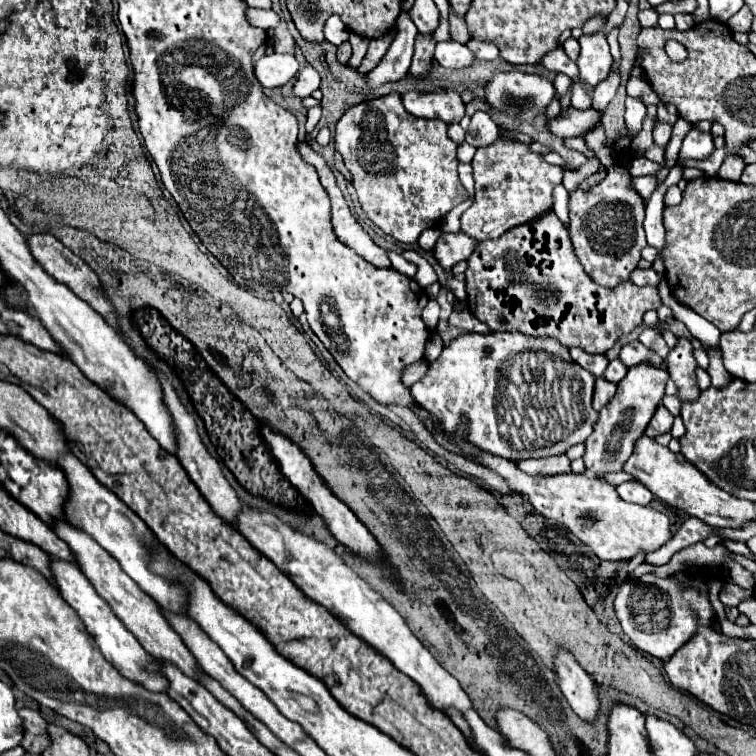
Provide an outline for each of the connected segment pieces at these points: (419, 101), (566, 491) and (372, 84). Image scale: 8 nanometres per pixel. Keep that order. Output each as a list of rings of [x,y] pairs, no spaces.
[[[407,92],[401,96],[405,110],[415,118],[439,118],[445,124],[459,122],[465,116],[465,104],[457,92]]]
[[[459,432],[455,436],[445,434],[451,442],[459,444],[465,452],[471,452],[477,456],[477,460],[487,466],[489,470],[501,474],[511,488],[519,490],[533,508],[543,514],[549,520],[555,520],[563,524],[569,532],[573,532],[583,544],[591,548],[591,552],[601,560],[631,560],[639,552],[655,552],[663,544],[667,544],[673,538],[671,522],[667,514],[657,512],[649,506],[637,506],[623,502],[609,482],[601,478],[589,478],[587,474],[559,474],[559,476],[529,476],[523,474],[515,462],[499,456],[491,456],[489,452],[483,452],[475,446],[471,446],[465,436]]]
[[[401,12],[397,18],[397,34],[381,58],[381,62],[367,74],[367,88],[377,88],[387,82],[397,82],[407,76],[411,58],[413,58],[413,40],[417,36],[417,28],[407,16],[407,12]]]

